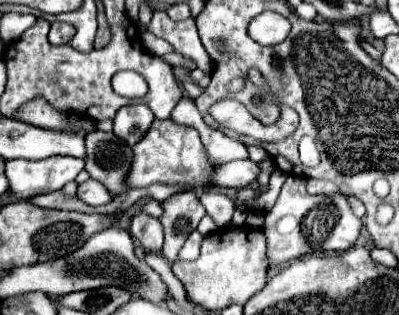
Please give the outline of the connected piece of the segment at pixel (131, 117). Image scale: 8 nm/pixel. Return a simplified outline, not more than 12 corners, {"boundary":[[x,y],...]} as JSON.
{"boundary":[[143,104],[119,108],[113,132],[135,146],[153,122]]}

